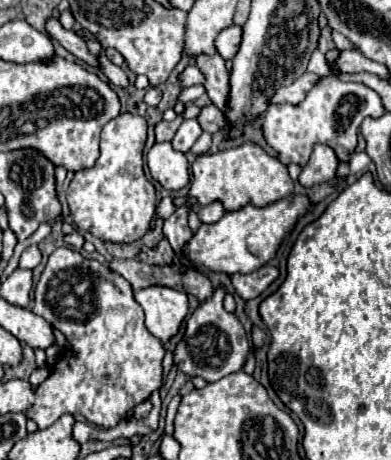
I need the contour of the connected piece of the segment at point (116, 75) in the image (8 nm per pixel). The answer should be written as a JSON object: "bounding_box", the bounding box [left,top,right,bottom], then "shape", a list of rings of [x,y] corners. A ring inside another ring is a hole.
{"bounding_box":[97,53,129,87],"shape":[[[99,53],[99,59],[97,59],[97,61],[101,61],[101,71],[103,71],[103,75],[105,75],[113,85],[119,85],[119,87],[127,87],[127,85],[129,85],[127,75],[123,73],[123,69],[117,67],[117,65],[113,65],[113,63],[105,57],[105,53]]]}

